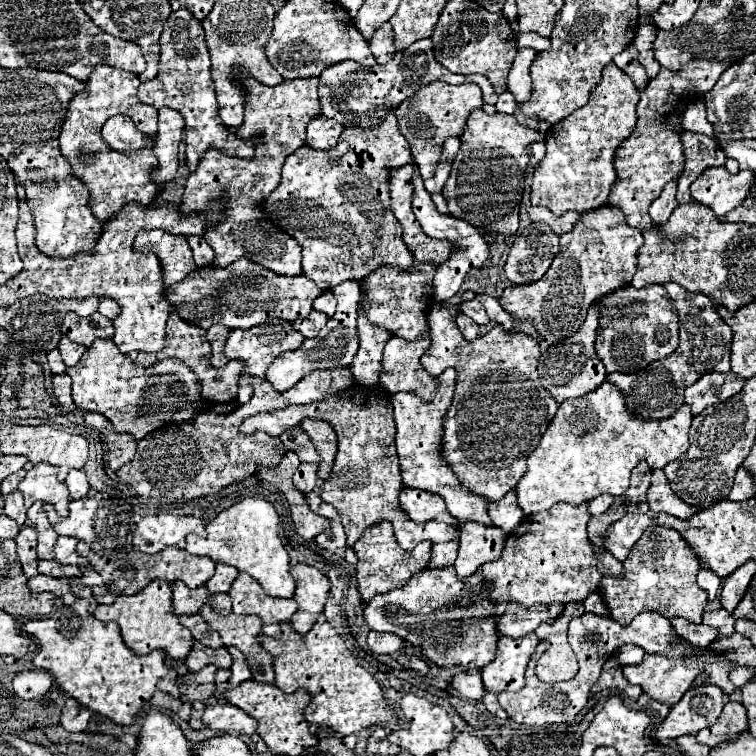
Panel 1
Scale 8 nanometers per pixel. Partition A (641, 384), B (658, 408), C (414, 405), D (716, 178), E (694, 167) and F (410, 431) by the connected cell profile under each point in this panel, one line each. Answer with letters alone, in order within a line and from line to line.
A B
C F
D
E

